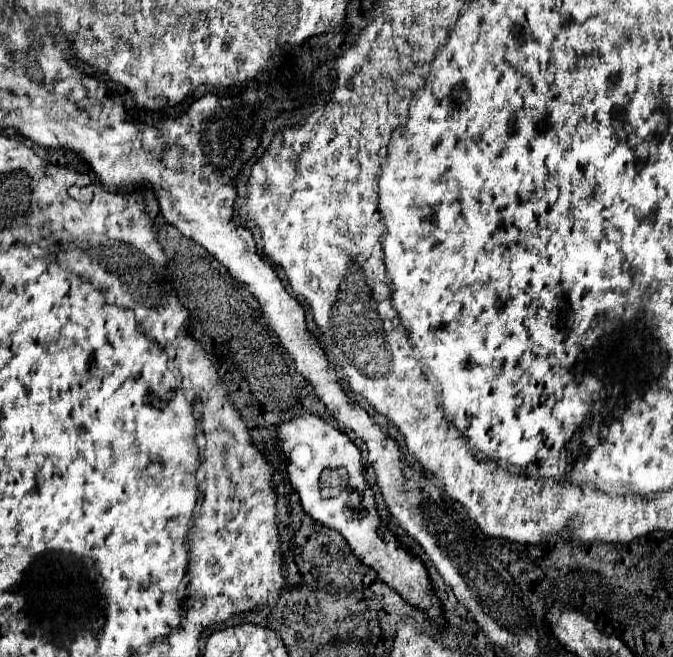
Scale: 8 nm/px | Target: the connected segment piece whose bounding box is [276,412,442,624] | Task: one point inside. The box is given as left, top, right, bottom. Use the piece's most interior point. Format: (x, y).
(312, 447)

